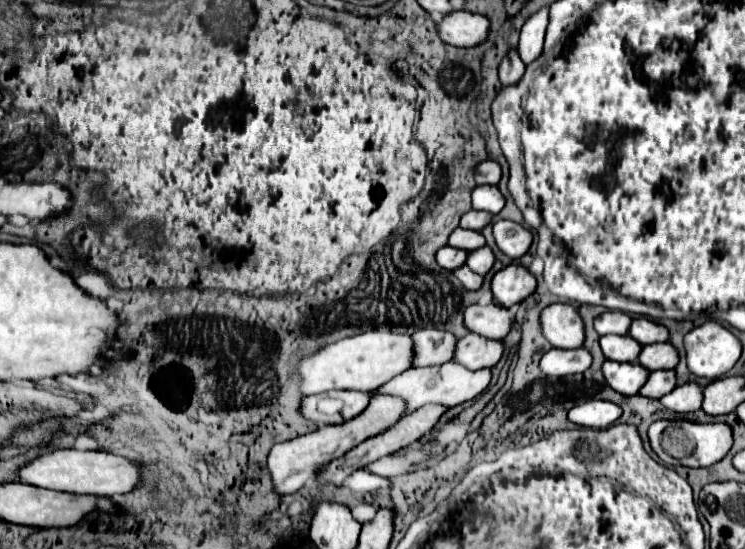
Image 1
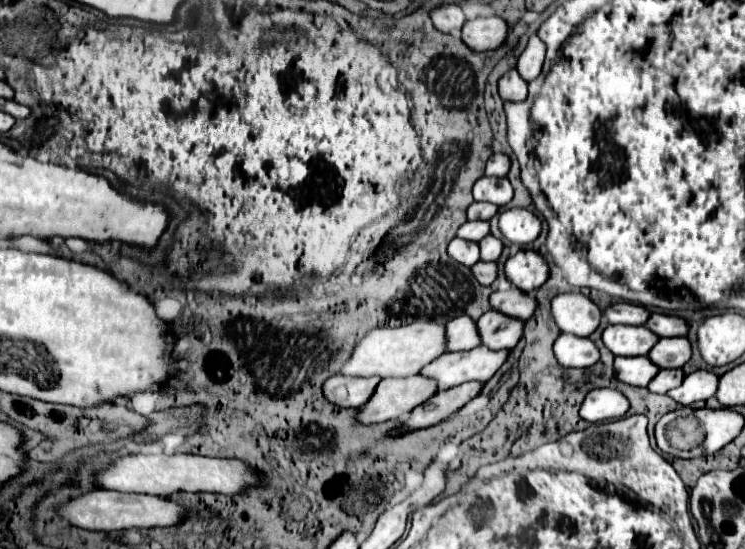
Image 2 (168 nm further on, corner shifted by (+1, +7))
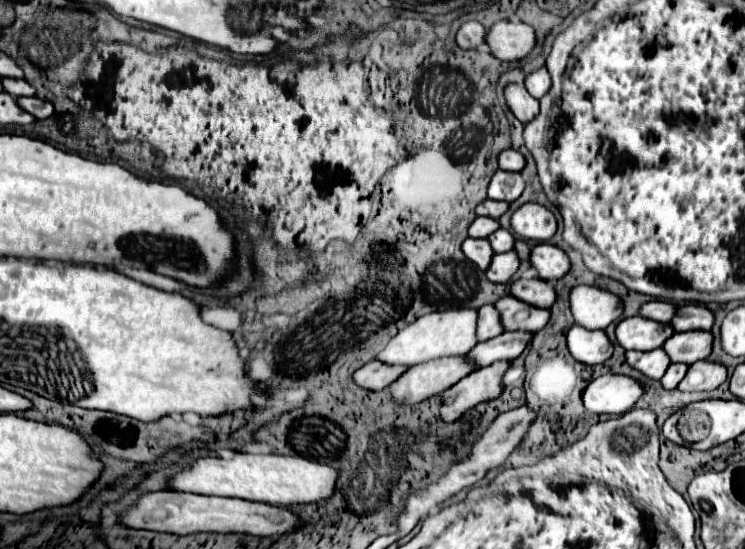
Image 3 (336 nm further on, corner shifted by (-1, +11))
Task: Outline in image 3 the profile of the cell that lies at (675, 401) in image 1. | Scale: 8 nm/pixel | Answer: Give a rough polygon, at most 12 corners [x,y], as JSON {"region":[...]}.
{"region":[[693,363],[679,383],[683,391],[711,391],[727,379],[727,367]]}

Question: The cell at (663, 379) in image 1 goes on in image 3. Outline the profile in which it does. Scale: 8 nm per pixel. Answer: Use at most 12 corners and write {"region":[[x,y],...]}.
{"region":[[671,363],[661,377],[665,389],[675,389],[687,373],[687,365]]}

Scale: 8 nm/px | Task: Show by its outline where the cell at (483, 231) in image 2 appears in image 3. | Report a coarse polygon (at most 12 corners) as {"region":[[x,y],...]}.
{"region":[[477,217],[469,237],[489,237],[499,229],[499,221]]}

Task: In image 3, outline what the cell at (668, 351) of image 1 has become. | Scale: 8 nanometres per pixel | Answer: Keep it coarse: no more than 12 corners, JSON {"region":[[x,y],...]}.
{"region":[[711,331],[673,333],[663,345],[673,363],[711,355]]}

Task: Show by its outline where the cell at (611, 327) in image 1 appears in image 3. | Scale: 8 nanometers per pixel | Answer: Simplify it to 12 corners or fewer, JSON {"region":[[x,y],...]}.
{"region":[[649,301],[639,315],[659,323],[675,317],[677,305],[669,301]]}

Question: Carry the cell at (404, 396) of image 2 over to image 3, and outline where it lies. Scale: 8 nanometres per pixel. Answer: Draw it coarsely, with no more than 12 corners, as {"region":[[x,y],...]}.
{"region":[[465,355],[413,365],[395,401],[419,403],[453,387],[477,367]]}

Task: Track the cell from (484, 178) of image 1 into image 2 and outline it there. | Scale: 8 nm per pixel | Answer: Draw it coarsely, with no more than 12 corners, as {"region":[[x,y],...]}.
{"region":[[493,153],[487,161],[487,177],[505,177],[509,157]]}

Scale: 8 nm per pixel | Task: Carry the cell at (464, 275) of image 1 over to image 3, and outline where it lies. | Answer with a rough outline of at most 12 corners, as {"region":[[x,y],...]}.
{"region":[[515,249],[495,255],[485,275],[507,283],[519,269]]}

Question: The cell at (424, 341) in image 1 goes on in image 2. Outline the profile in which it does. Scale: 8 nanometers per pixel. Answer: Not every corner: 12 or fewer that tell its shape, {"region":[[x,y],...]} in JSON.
{"region":[[461,315],[445,327],[445,351],[479,345],[477,325]]}

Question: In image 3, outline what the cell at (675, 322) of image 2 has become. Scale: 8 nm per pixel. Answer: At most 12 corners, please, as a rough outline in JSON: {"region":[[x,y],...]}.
{"region":[[683,305],[675,331],[709,331],[715,315],[703,305]]}

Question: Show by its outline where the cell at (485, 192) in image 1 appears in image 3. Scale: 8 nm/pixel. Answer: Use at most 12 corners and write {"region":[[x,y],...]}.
{"region":[[497,171],[489,199],[515,201],[525,189],[521,173]]}

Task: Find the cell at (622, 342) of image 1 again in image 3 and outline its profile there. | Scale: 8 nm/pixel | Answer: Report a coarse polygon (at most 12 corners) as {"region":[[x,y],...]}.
{"region":[[647,317],[617,325],[623,349],[651,351],[675,333],[671,325]]}

